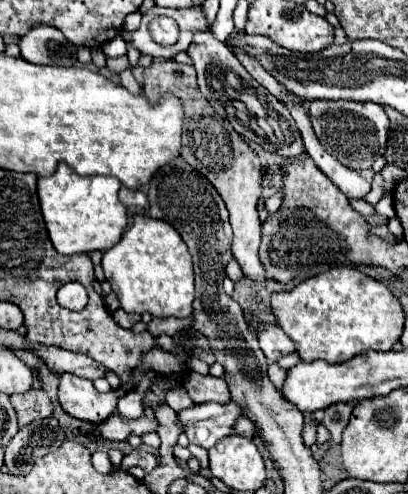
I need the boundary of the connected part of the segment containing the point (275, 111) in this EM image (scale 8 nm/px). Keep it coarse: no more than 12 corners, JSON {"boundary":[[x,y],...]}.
{"boundary":[[212,32],[186,54],[200,92],[240,136],[304,152],[288,108]]}

